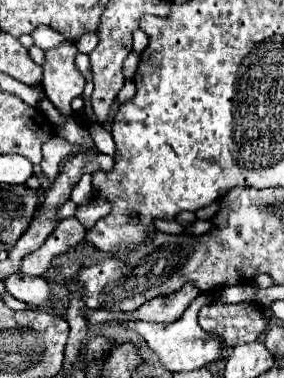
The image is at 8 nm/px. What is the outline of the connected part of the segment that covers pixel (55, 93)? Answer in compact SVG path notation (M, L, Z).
M63 42L61 46L45 52L43 66L43 90L45 96L59 108L63 114L71 114L71 100L83 94L85 76L75 66L77 48L73 42Z

